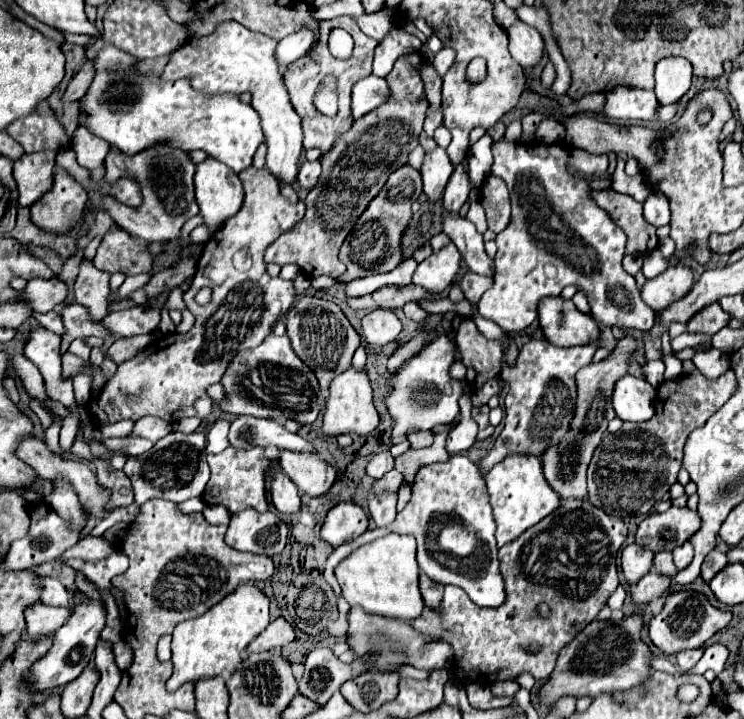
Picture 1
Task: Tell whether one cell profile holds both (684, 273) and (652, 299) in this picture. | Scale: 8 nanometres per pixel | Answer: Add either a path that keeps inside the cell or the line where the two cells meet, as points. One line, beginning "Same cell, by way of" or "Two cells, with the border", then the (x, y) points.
Same cell, by way of (669, 285)

